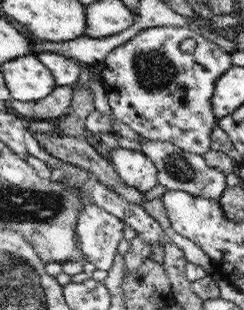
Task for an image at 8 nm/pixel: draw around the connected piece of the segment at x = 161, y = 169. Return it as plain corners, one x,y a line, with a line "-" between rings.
144,138
142,151
158,167
158,183
166,189
184,191
190,194
200,195
200,197
218,200
227,188
226,176
222,171
210,167
211,158
196,155
184,151
171,143
165,141
152,141

